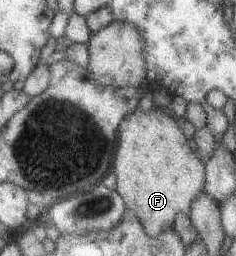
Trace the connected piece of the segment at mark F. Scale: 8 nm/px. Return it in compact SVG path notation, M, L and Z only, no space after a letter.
M152 107L148 112L136 108L136 112L128 115L124 128L120 128L120 152L116 151L116 168L114 174L118 178L116 190L126 201L128 211L135 213L142 221L147 235L151 237L160 236L168 228L174 228L174 220L179 214L189 216L192 203L202 192L206 184L206 166L198 153L192 151L188 138L165 109Z

